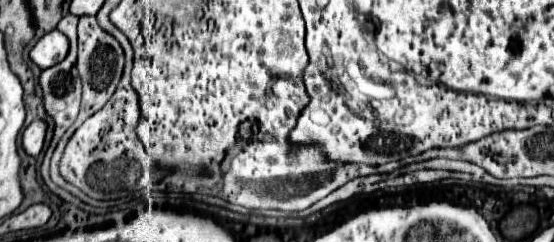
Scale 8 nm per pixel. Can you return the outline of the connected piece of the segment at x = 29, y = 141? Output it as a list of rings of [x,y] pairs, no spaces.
[[[36,118],[26,130],[24,130],[24,138],[22,138],[22,146],[28,154],[32,156],[38,156],[42,152],[42,146],[44,146],[44,138],[46,138],[46,130],[48,130],[48,124],[40,118]]]

